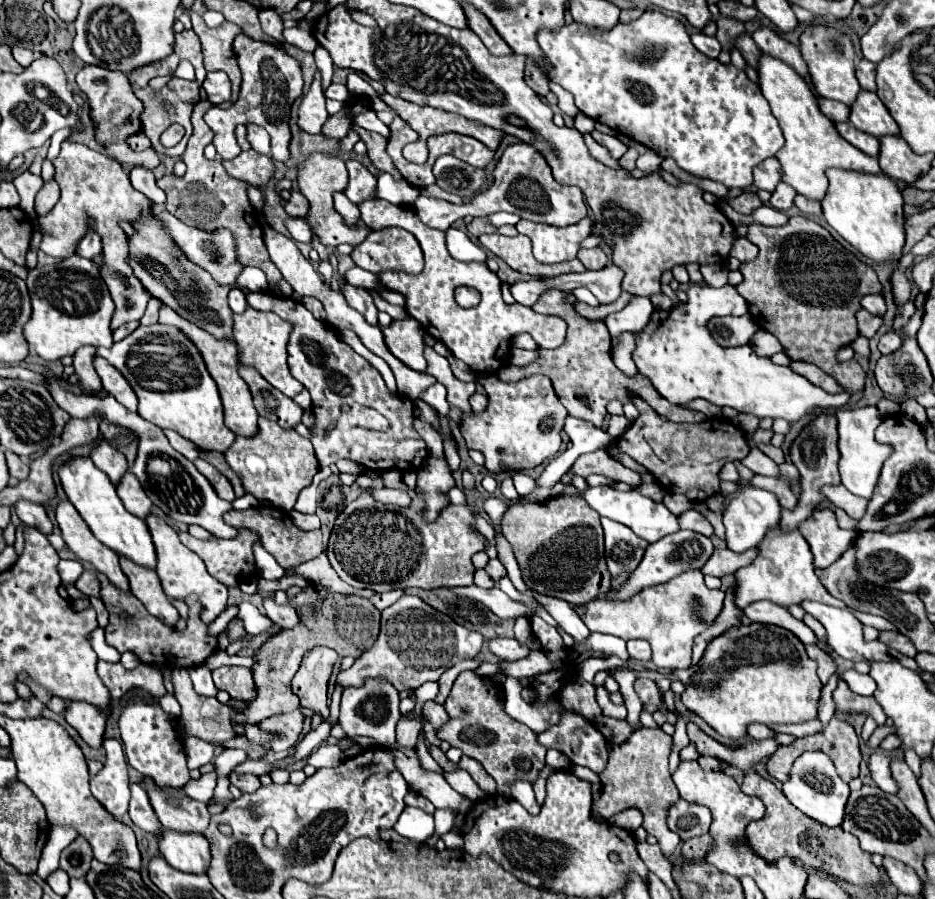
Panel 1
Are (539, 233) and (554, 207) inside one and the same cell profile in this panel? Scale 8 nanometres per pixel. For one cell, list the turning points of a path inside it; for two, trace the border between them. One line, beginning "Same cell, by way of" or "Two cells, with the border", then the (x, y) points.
Two cells, with the border (522, 219), (550, 224), (551, 226), (567, 227), (576, 224), (585, 216), (588, 216)

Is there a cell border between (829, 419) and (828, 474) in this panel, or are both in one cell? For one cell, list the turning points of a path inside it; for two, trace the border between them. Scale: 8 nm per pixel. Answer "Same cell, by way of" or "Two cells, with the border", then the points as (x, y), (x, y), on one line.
Same cell, by way of (828, 465)

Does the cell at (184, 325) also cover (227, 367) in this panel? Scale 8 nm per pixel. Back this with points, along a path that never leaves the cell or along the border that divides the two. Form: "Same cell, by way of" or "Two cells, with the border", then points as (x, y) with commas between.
Same cell, by way of (222, 369)

